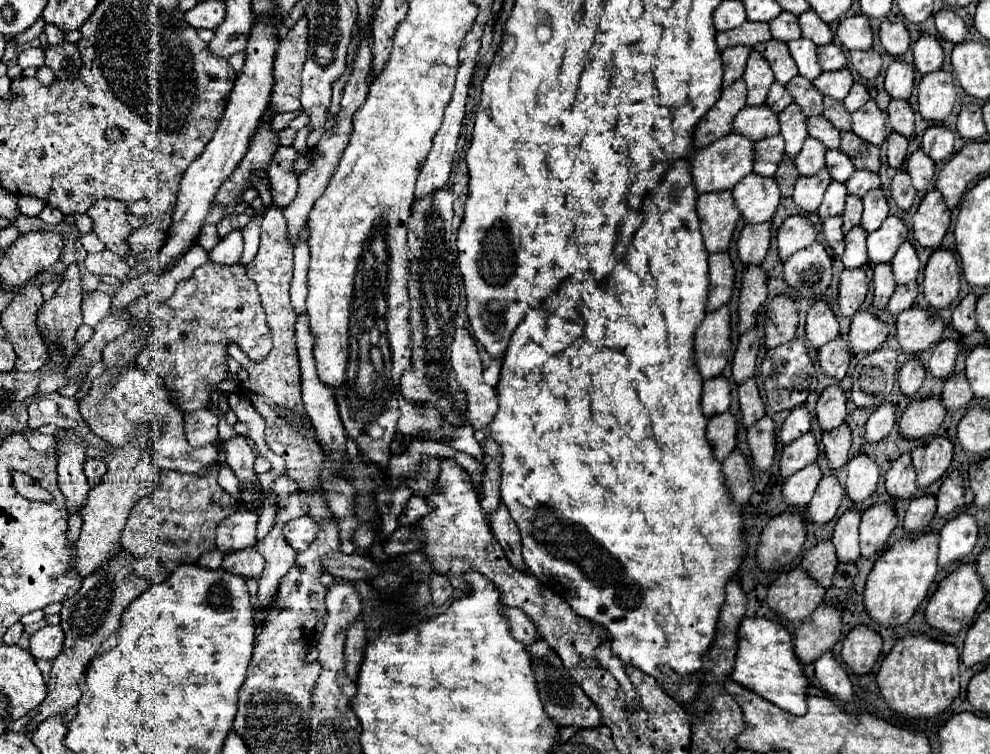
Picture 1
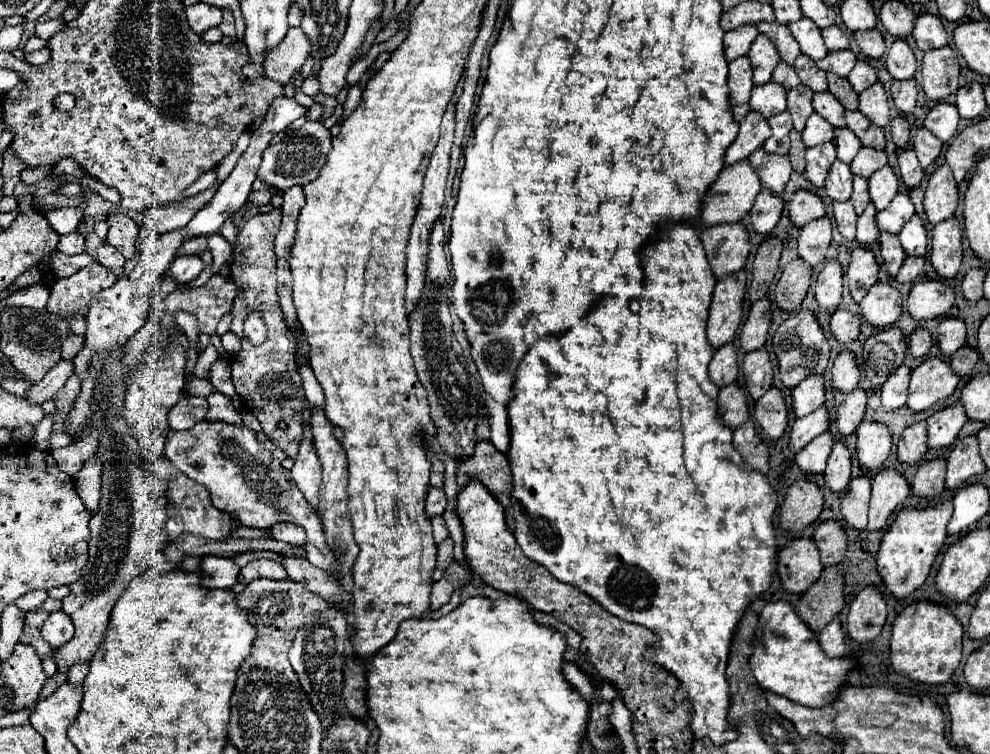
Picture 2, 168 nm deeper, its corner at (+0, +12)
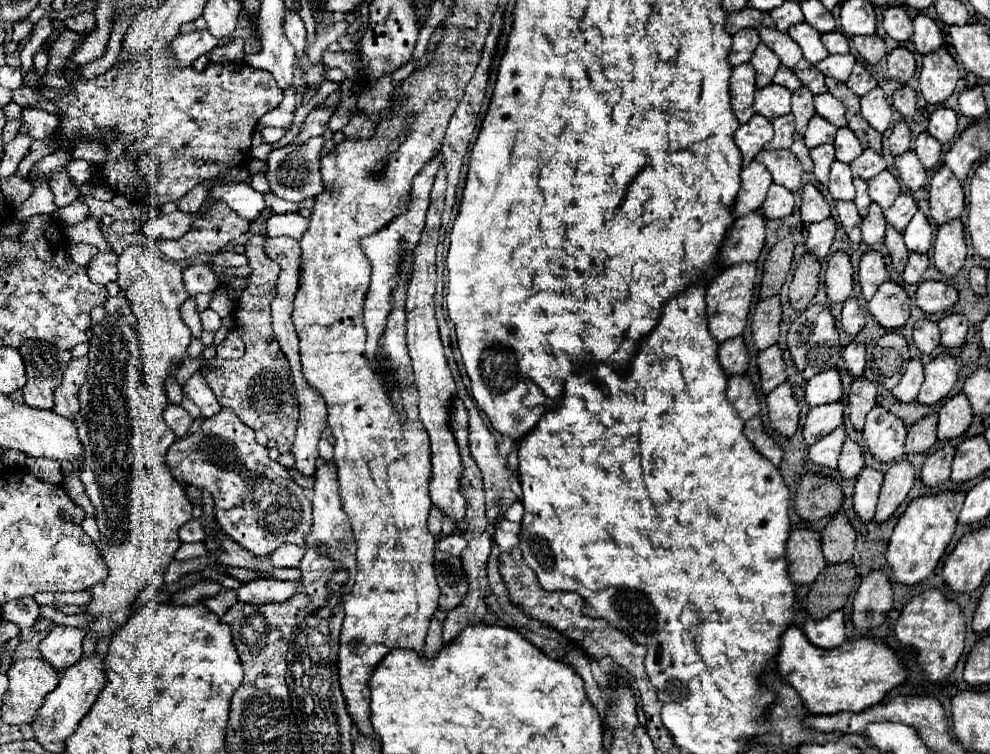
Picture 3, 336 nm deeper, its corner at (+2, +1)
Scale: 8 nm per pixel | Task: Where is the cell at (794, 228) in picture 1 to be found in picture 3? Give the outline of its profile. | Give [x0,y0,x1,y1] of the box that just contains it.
[800,184,830,224]

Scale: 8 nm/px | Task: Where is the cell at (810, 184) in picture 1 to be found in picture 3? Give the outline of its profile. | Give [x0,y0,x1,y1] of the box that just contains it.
[810,144,834,188]

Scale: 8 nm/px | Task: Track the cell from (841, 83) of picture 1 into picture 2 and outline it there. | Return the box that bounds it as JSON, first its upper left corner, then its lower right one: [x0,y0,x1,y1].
[816,49,856,77]

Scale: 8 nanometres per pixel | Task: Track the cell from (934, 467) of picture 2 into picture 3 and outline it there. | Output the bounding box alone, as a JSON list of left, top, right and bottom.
[920,446,954,488]

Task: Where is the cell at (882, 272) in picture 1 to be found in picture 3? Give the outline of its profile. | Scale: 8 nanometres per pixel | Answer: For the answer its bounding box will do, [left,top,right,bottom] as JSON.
[884,226,908,272]

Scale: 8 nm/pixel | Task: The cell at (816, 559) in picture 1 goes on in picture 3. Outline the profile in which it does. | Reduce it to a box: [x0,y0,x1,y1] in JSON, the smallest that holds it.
[822,516,856,564]

